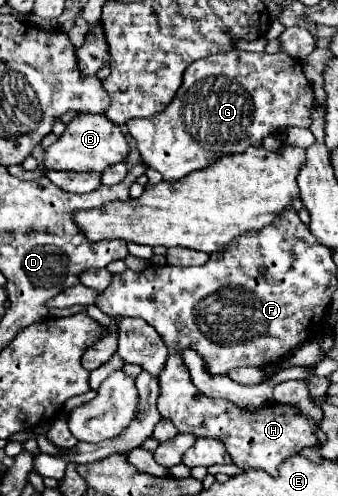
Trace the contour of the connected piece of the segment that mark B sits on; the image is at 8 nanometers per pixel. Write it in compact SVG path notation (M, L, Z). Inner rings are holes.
M77 115L65 129L65 133L45 149L45 167L55 171L97 171L103 173L113 163L125 161L129 155L129 143L119 125L105 115Z

